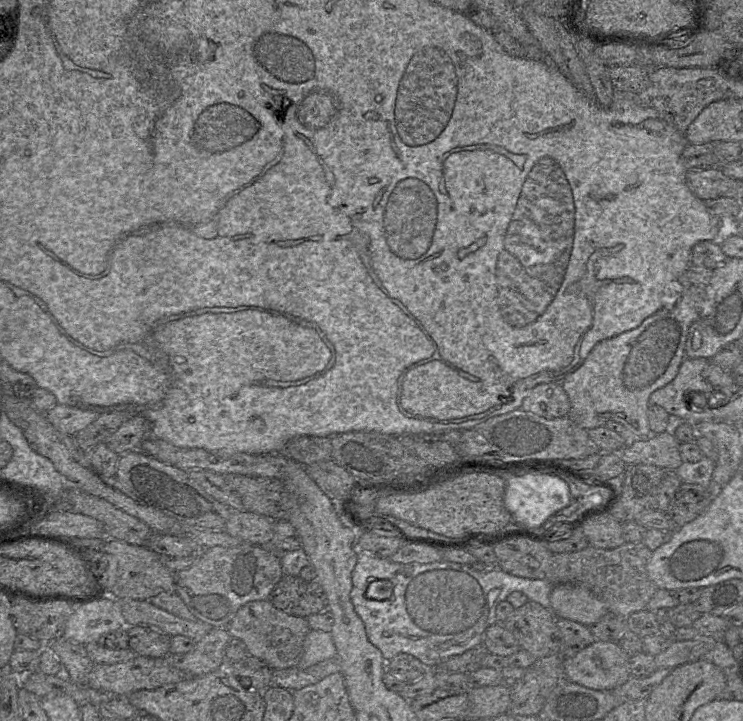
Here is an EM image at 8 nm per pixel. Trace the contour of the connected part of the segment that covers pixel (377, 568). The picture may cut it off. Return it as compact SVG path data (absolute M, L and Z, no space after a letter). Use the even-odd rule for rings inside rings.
M359 551L352 572L350 598L354 609L362 619L369 641L382 653L386 661L400 653L410 654L419 659L427 668L437 668L451 656L460 655L476 646L482 645L486 629L497 623L496 607L506 601L513 592L522 592L529 601L534 601L550 609L550 593L553 584L545 579L517 577L499 568L475 570L471 565L442 560L428 564L401 564L387 557L371 555ZM381 577L386 577L385 592L375 593L375 585Z

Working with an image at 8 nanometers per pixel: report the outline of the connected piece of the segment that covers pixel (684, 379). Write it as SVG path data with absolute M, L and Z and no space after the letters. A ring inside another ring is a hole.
M685 358L675 378L661 389L650 395L649 405L663 407L674 422L685 422L695 426L697 422L726 422L719 420L711 413L711 408L690 412L690 397L698 396L706 401L706 397L714 396L714 387L702 376L702 371L710 359Z

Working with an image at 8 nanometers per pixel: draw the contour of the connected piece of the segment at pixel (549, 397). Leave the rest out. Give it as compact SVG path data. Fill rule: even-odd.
M561 381L542 383L535 386L521 404L520 409L546 419L567 416L570 401Z

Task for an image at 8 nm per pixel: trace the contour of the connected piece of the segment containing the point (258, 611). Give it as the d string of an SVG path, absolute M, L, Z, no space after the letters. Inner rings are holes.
M269 600L251 601L240 607L226 629L232 638L244 642L249 655L264 661L273 670L298 665L305 638L311 630L307 618L287 614Z

